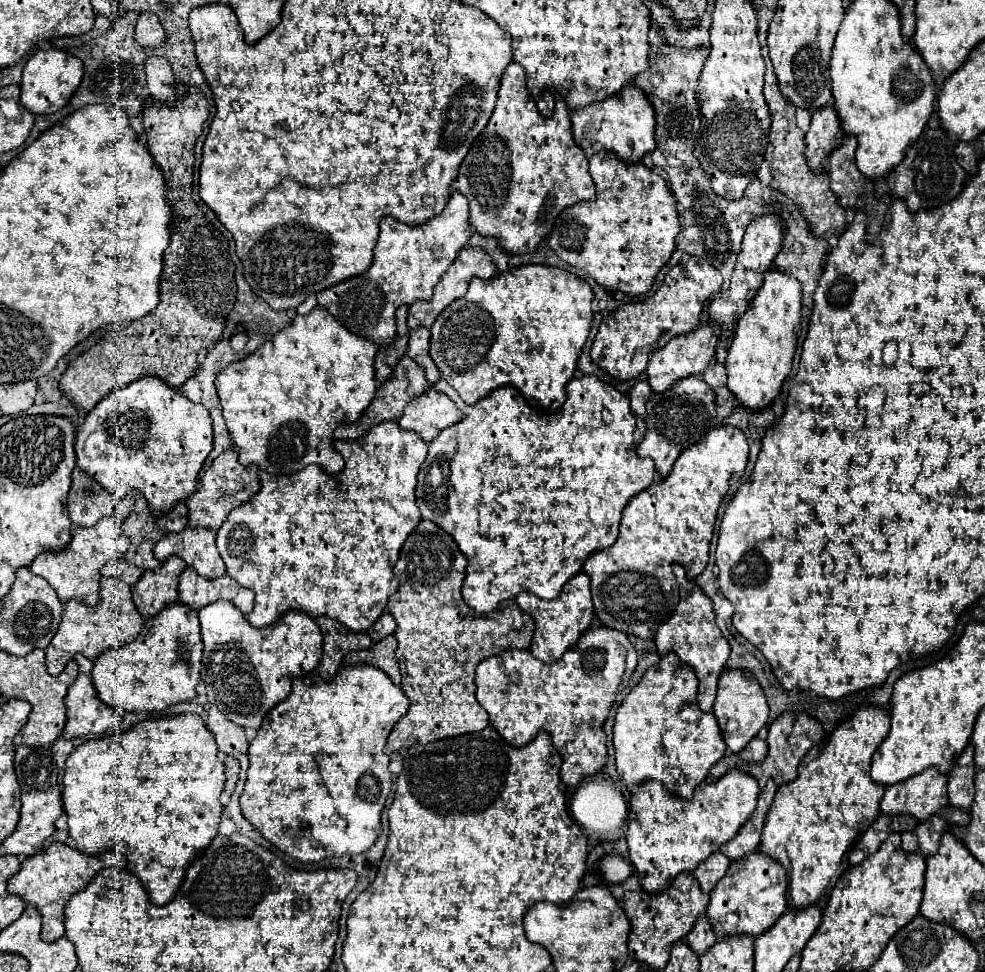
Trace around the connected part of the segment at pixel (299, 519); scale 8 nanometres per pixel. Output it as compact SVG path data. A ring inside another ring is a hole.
M382 422L378 426L374 426L370 430L370 434L366 434L364 438L360 438L358 442L342 442L342 440L336 440L336 450L338 454L342 454L344 458L344 470L336 476L330 476L326 474L320 466L308 466L296 474L290 474L290 476L270 476L266 472L260 472L260 492L250 500L246 502L244 506L236 508L230 512L230 516L226 518L226 522L222 524L222 528L218 530L216 534L216 548L226 564L226 572L236 580L240 582L244 588L250 588L254 590L256 594L256 602L254 602L254 610L246 616L248 622L254 626L254 628L266 628L266 626L272 626L284 612L288 610L300 610L300 612L306 612L310 614L310 618L318 618L318 616L326 616L326 618L332 618L332 620L338 620L342 622L346 628L354 630L354 632L366 632L386 610L386 604L390 600L390 596L398 590L398 580L392 572L396 560L398 560L398 552L402 548L402 544L406 542L406 538L410 536L412 530L416 530L418 526L418 520L420 520L420 510L416 506L416 498L414 498L414 488L416 488L416 476L418 476L418 470L426 458L426 450L428 450L428 444L412 430L402 430L398 426L398 422Z

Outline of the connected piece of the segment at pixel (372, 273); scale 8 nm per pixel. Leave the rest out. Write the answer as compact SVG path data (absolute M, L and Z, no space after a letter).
M458 192L452 194L442 214L424 226L408 226L386 216L380 222L372 266L360 276L318 292L318 306L326 308L352 334L368 338L378 346L388 346L396 336L396 308L402 304L410 306L416 300L430 300L432 288L456 260L458 252L468 244L472 232L468 222L468 202Z

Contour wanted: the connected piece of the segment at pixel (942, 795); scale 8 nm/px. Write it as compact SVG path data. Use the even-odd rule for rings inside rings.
M924 770L906 782L898 782L898 786L888 786L880 810L890 816L910 814L918 822L924 822L948 806L946 784L946 776L938 770Z

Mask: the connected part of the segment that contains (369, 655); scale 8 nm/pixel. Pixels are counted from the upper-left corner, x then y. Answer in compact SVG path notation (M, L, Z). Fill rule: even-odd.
M386 636L380 642L374 642L368 650L360 650L360 652L350 652L344 658L346 666L356 666L356 664L370 664L376 666L380 670L384 670L390 680L400 686L400 670L398 670L398 662L396 662L396 638L394 636Z

